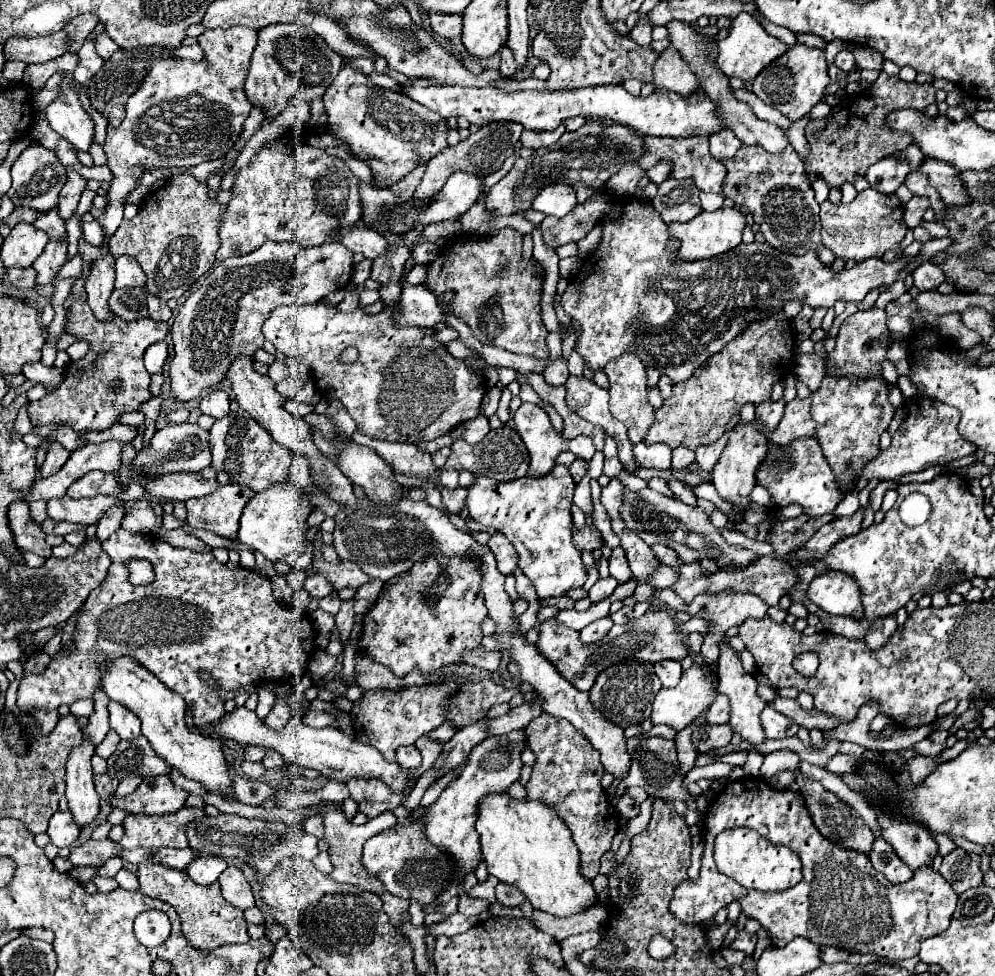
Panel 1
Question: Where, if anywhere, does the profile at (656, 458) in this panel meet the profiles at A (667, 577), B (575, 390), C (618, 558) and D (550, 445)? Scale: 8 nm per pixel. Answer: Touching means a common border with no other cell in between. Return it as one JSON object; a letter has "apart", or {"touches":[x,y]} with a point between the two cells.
{"A":"apart","B":{"touches":[633,456]},"C":"apart","D":"apart"}

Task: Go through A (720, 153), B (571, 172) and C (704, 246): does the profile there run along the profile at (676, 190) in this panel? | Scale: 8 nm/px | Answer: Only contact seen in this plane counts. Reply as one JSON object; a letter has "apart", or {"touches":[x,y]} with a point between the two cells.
{"A":"apart","B":"apart","C":{"touches":[685,222]}}

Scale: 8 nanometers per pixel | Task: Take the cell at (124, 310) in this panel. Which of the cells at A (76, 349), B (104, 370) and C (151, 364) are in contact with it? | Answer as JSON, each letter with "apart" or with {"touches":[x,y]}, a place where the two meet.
{"A":"apart","B":{"touches":[130,321]},"C":"apart"}

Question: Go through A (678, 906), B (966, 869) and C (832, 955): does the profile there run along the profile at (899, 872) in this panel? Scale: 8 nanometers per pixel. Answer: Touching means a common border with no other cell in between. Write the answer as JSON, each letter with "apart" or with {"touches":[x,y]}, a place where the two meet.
{"A":{"touches":[885,876]},"B":"apart","C":"apart"}

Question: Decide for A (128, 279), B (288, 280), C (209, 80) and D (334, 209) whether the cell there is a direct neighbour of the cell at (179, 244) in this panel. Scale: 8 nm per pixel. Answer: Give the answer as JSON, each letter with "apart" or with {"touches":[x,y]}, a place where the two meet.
{"A":{"touches":[138,264]},"B":{"touches":[208,271]},"C":{"touches":[115,230]},"D":{"touches":[219,234]}}

